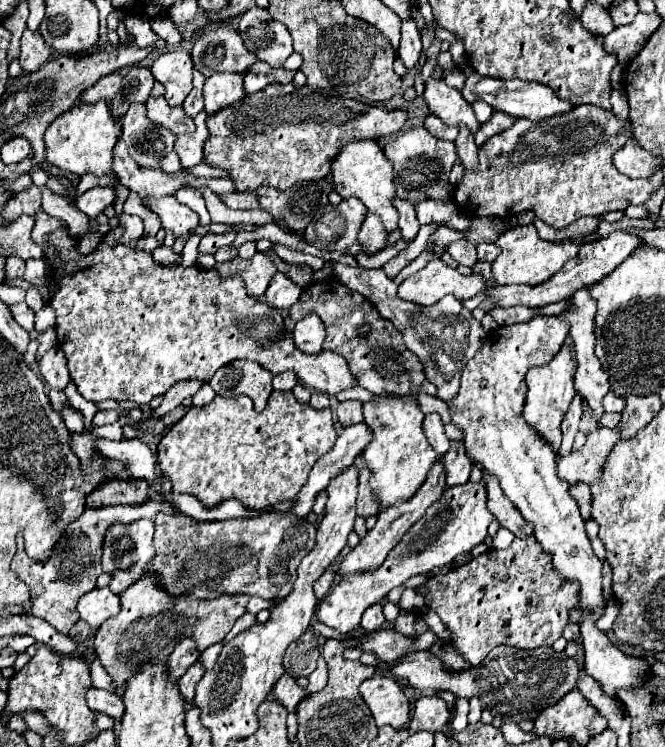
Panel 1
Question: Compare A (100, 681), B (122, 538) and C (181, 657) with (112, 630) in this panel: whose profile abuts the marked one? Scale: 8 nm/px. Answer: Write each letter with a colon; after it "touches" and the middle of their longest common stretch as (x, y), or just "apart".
A: touches (108, 675)
B: touches (131, 585)
C: touches (179, 641)

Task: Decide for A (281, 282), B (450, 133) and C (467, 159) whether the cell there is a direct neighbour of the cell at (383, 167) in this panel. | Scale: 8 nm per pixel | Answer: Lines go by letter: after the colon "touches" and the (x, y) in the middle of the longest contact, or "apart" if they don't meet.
A: apart
B: apart
C: apart

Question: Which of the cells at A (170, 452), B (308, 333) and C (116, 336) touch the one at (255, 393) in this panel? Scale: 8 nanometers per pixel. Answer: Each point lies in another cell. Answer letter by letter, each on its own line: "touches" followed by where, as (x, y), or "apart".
A: touches (250, 398)
B: apart
C: touches (240, 359)

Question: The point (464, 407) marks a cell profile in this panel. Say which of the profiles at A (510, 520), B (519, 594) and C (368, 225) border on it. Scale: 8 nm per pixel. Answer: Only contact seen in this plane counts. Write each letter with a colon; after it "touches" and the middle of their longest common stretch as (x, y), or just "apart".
A: touches (511, 502)
B: touches (556, 569)
C: apart

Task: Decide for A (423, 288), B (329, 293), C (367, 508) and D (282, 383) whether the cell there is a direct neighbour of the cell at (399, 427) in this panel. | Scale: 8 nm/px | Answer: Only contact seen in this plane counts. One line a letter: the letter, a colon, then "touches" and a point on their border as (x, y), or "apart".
A: apart
B: touches (395, 393)
C: touches (372, 489)
D: apart

